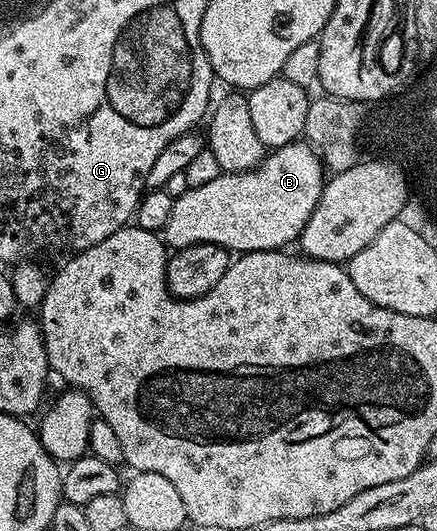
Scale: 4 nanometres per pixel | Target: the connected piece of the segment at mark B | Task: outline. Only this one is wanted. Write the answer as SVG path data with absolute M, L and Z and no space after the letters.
M298 140L281 146L278 150L269 150L254 170L245 170L241 174L223 172L215 176L215 180L207 180L207 184L190 186L187 192L183 192L183 196L175 198L171 216L167 216L163 241L166 247L174 251L200 242L246 254L256 250L280 250L288 247L288 242L296 243L300 239L301 232L319 200L323 185L321 174L323 175L323 167L320 158L304 141Z

